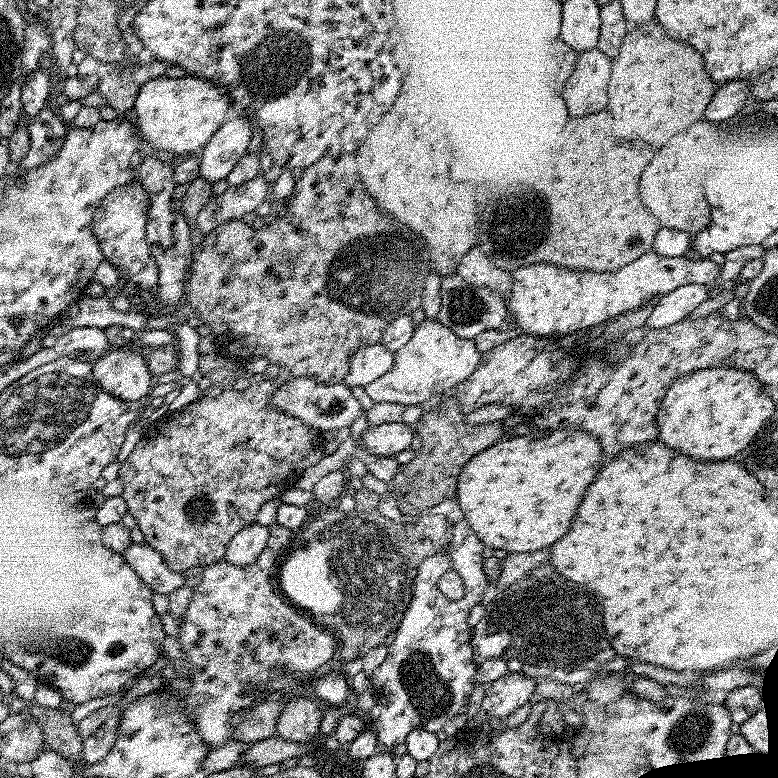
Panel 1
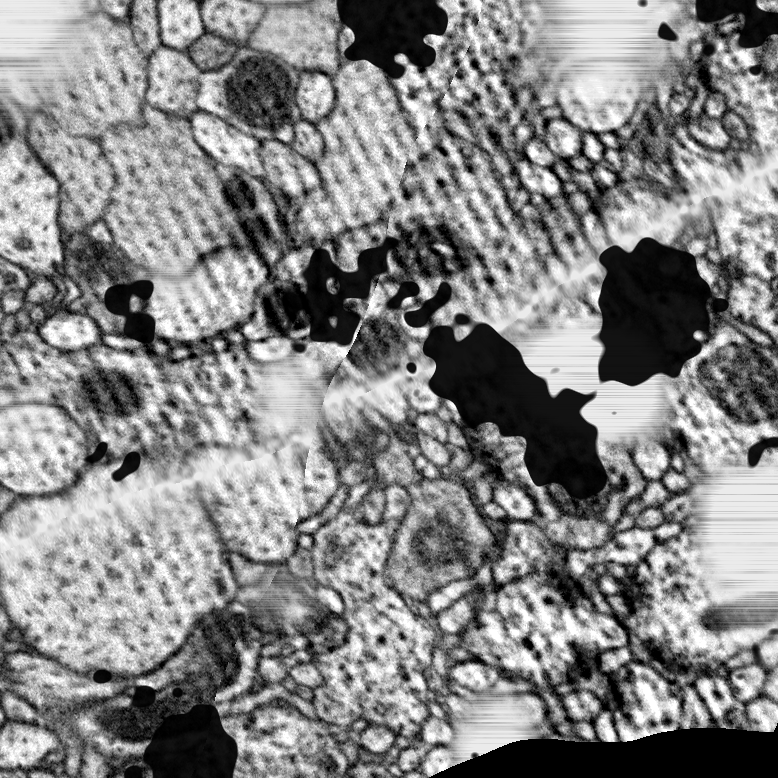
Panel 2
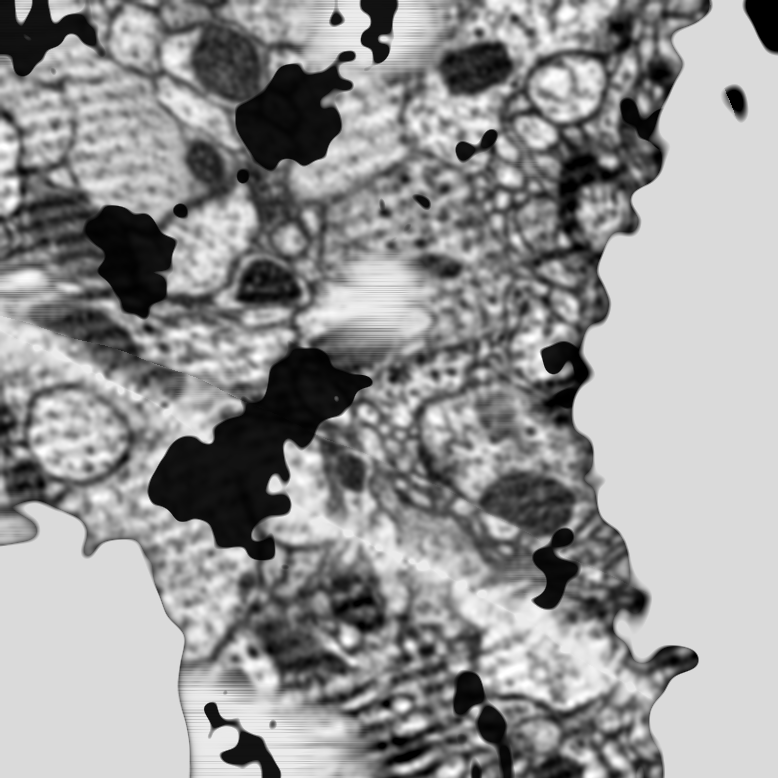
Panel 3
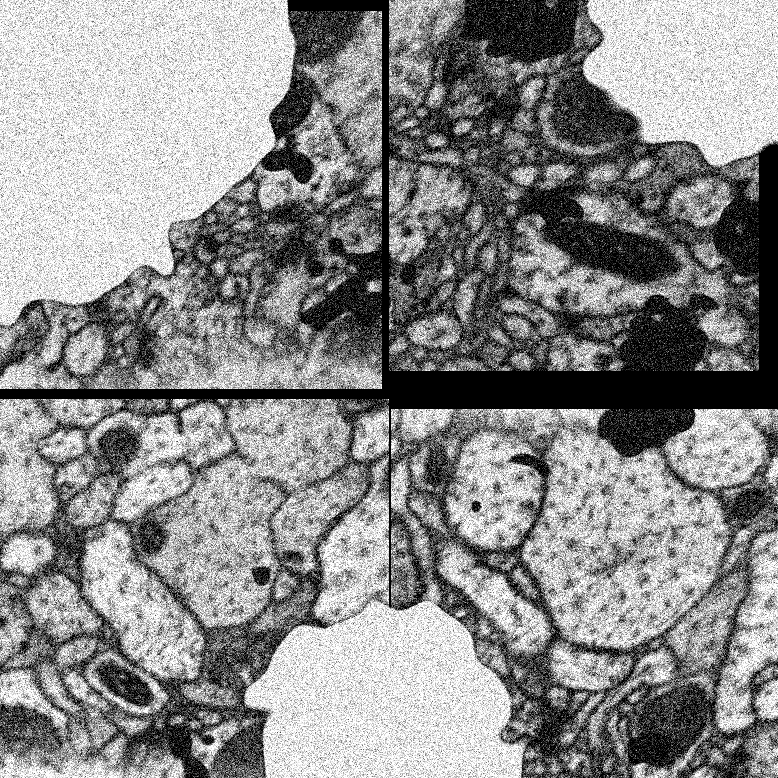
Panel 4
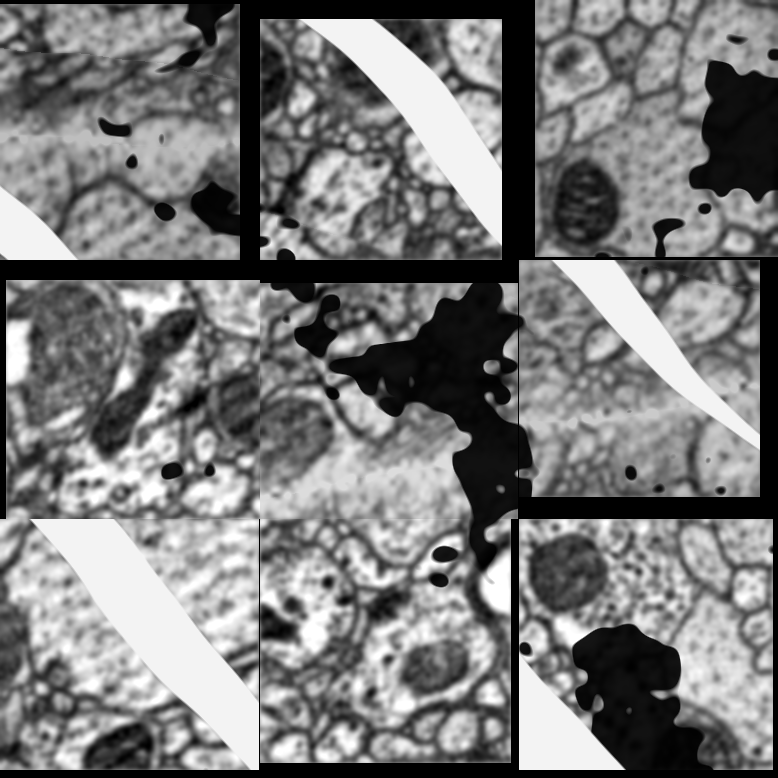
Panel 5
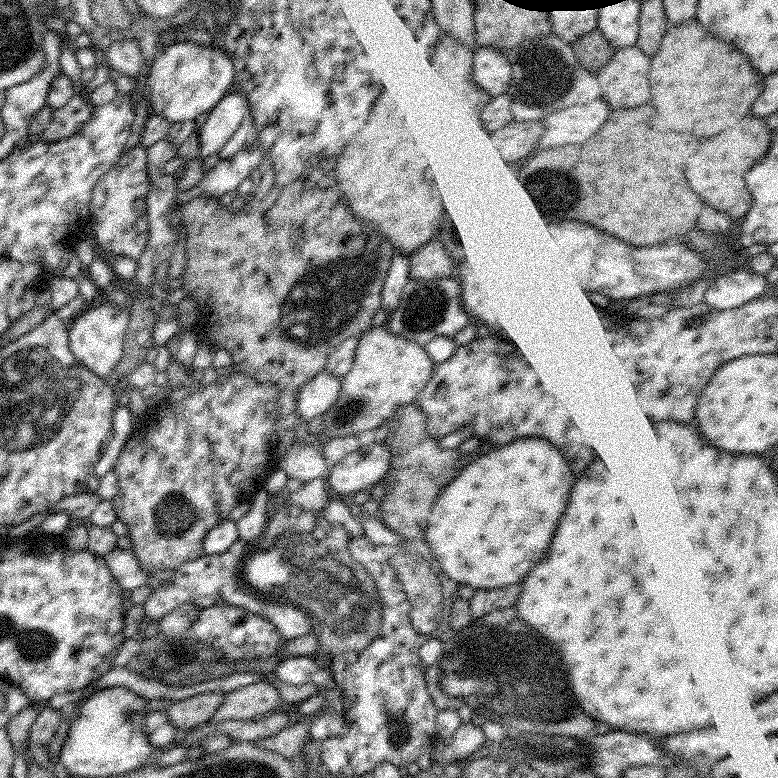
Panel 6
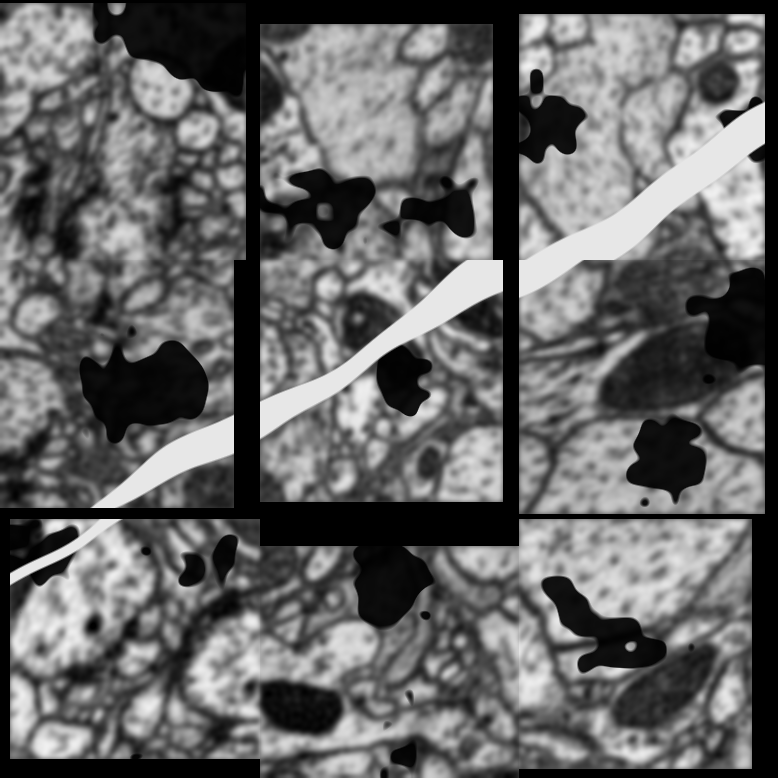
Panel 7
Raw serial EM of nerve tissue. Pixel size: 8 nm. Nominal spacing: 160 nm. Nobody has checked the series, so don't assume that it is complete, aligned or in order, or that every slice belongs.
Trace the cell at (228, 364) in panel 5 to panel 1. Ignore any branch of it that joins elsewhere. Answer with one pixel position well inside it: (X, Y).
(517, 568)

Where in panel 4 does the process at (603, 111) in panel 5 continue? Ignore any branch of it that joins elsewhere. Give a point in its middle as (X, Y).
(151, 487)

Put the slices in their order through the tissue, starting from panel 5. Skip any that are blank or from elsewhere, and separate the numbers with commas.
5, 1, 6, 2, 3, 7, 4

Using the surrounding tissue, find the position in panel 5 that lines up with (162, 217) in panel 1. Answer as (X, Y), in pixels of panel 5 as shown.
(421, 240)

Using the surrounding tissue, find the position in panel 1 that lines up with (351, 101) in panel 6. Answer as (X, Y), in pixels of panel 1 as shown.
(357, 90)

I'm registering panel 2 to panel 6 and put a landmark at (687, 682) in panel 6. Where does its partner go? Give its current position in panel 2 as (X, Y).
(73, 645)

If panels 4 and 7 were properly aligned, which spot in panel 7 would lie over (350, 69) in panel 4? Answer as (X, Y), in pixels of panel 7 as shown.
(319, 57)

